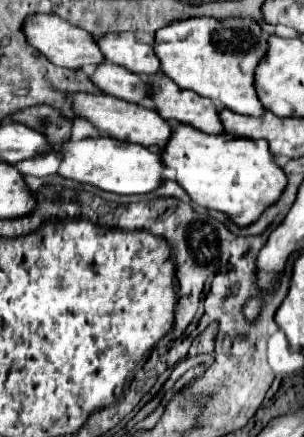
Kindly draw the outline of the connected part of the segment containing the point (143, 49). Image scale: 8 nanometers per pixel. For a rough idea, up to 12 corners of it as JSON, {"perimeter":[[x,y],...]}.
{"perimeter":[[135,33],[97,39],[109,63],[137,75],[159,69],[153,47]]}

